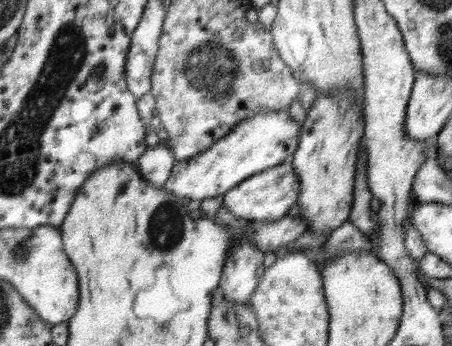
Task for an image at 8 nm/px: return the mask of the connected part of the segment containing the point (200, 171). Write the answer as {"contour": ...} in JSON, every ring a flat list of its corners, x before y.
{"contour":[[289,109,264,111,247,118,209,149,185,161,177,161,162,189,189,200,202,201,204,198,220,196,245,178,289,160,298,148,301,134,297,132,301,126,292,119]]}

